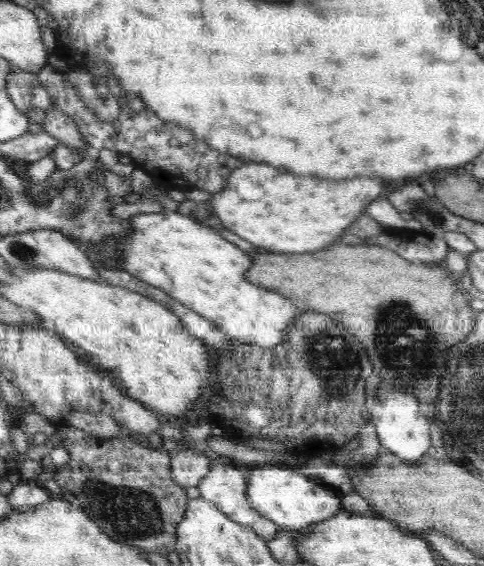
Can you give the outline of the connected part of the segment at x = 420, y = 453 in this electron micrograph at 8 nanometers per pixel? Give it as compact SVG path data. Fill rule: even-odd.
M381 387L371 399L369 416L375 424L381 445L401 458L402 462L409 462L413 466L413 463L419 463L426 457L427 449L431 447L430 423L413 396L394 390L393 387Z

